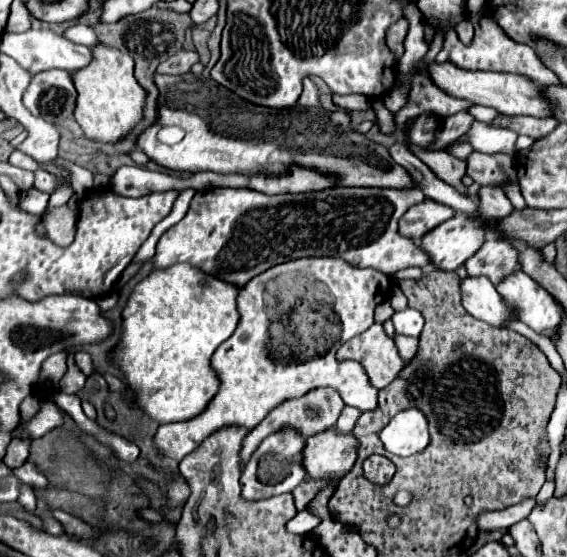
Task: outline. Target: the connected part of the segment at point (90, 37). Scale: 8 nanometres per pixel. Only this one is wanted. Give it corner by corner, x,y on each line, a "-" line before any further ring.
73,24
67,32
65,32
65,38
75,42
75,44
85,44
85,46
95,46
99,44
95,32
91,30
91,26
85,26
85,24

